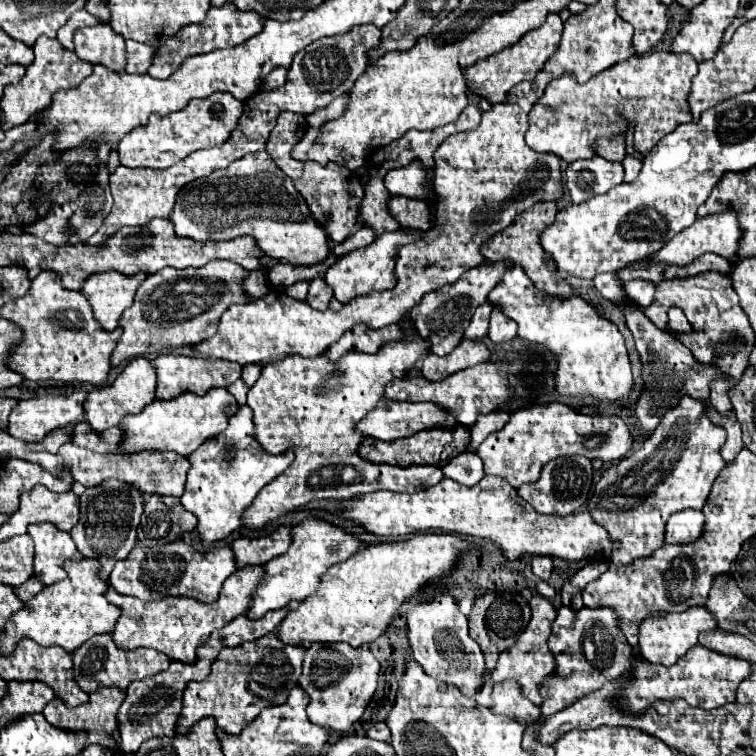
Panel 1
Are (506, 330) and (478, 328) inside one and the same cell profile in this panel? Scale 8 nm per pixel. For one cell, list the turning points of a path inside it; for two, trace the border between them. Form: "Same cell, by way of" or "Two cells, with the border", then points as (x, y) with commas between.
Two cells, with the border (487, 336), (493, 306)

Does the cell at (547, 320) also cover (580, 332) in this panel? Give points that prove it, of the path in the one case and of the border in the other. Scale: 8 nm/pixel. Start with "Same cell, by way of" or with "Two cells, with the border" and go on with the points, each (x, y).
Same cell, by way of (561, 329)

